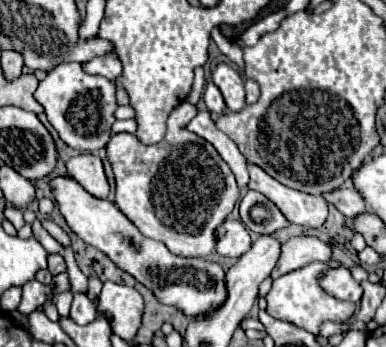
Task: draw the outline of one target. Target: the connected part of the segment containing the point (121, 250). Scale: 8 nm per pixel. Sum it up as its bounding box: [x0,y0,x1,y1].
[51,178,227,318]

